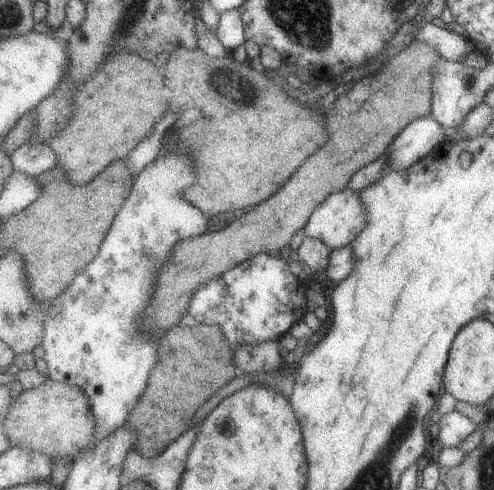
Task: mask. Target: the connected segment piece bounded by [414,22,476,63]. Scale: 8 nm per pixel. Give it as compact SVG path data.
M433 22L418 24L418 28L414 30L414 38L430 44L442 57L454 62L462 63L464 56L476 50L476 46L468 38L438 27Z

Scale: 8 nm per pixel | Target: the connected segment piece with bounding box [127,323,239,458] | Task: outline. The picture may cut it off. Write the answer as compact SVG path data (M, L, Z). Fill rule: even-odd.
M178 323L168 329L160 338L158 362L150 372L148 388L138 400L138 406L130 412L127 422L138 434L135 450L146 458L160 456L169 444L187 431L198 408L238 374L232 345L219 326L198 323L188 327Z

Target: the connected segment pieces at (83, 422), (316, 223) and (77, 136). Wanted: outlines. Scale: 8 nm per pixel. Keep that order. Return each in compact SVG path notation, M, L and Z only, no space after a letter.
M50 378L44 386L21 390L16 395L18 400L14 406L10 406L4 421L6 432L14 447L18 446L32 452L44 452L50 457L77 458L97 442L94 432L98 424L90 408L90 398L80 386L53 381Z
M346 187L340 192L335 192L326 197L318 208L308 219L308 224L305 226L305 233L308 237L321 240L326 246L331 249L348 246L358 238L358 234L366 228L366 212L362 206L362 200L358 196L358 191Z
M116 52L104 64L88 82L80 86L80 90L74 94L76 100L76 114L72 116L68 128L54 136L49 145L56 150L60 165L66 168L68 178L74 184L82 185L92 182L100 172L105 171L114 161L125 159L130 152L150 136L154 130L154 124L169 111L168 90L164 84L163 67L155 62L133 52Z

